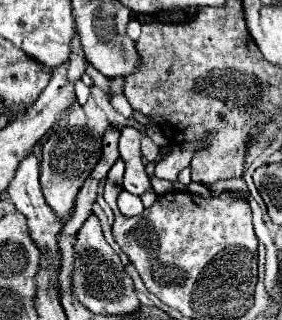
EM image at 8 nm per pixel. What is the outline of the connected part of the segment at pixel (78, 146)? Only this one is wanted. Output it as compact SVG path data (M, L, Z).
M59 127L51 129L49 135L43 141L43 159L41 159L41 191L47 201L47 205L57 215L59 223L65 223L75 207L75 197L79 189L83 187L85 179L91 175L93 167L101 159L101 135L95 131L89 131L89 127L83 129L65 129L59 135Z

